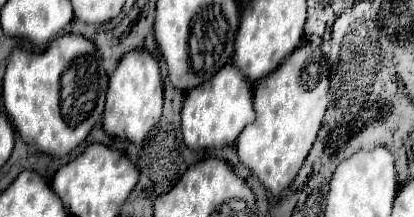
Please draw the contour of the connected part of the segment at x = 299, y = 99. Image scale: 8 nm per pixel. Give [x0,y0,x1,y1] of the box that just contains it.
[237,43,331,195]

